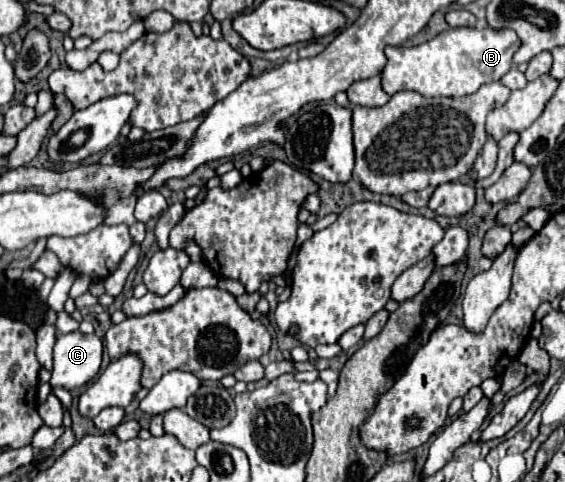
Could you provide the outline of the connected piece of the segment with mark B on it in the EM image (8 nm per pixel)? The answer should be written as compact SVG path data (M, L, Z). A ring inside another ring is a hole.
M458 27L436 35L418 47L386 47L388 63L382 69L382 87L388 95L416 91L424 97L464 97L482 85L502 79L514 65L512 57L520 49L514 29Z

